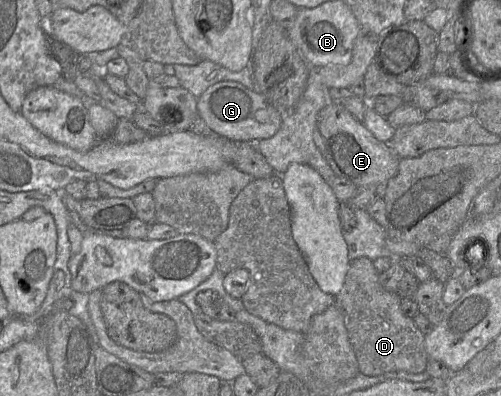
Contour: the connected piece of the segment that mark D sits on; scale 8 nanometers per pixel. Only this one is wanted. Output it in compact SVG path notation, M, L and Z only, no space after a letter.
M359 257L352 260L343 287L334 296L335 305L343 313L359 371L366 376L379 376L393 371L424 372L429 360L425 335L417 328L413 318L402 312L399 293L389 292L381 286L379 274L371 259Z

